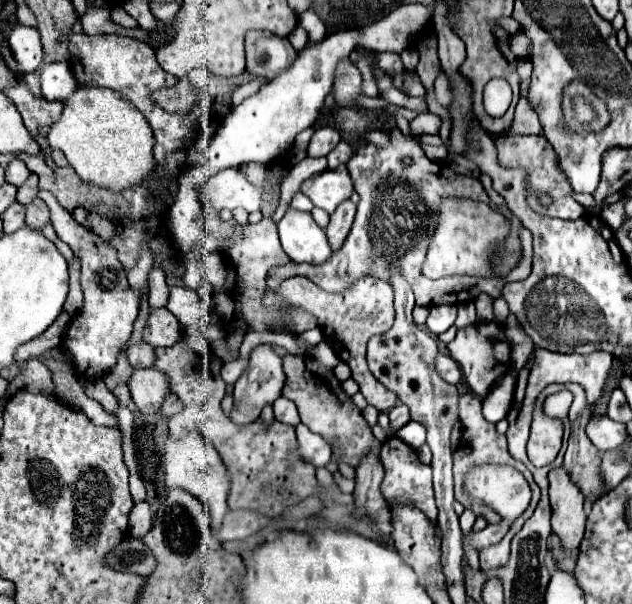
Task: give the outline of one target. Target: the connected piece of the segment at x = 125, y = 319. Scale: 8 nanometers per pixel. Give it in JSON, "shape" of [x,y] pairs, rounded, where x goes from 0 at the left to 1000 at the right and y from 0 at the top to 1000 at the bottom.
{"shape":[[[63,313],[60,326],[76,339],[82,373],[85,373],[92,392],[101,402],[108,402],[114,409],[114,416],[130,432],[127,469],[130,469],[130,482],[133,482],[130,515],[120,525],[114,525],[98,571],[92,575],[92,581],[76,584],[76,591],[85,591],[85,594],[92,594],[98,588],[111,591],[120,614],[130,624],[168,618],[180,608],[190,578],[203,568],[203,561],[209,555],[209,541],[212,541],[212,531],[218,525],[222,498],[225,498],[228,485],[215,482],[203,472],[199,449],[196,449],[193,435],[187,432],[187,416],[180,409],[168,406],[155,389],[149,389],[136,376],[123,373],[117,366],[117,359],[82,326],[79,316]]]}

